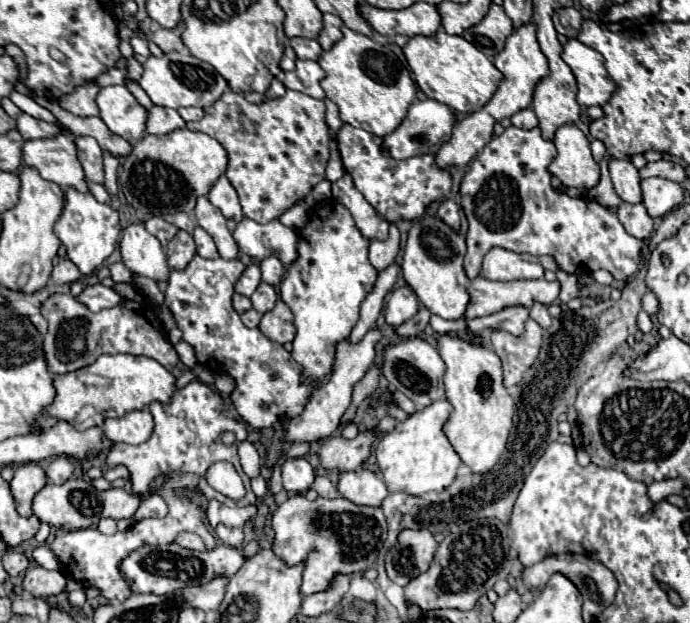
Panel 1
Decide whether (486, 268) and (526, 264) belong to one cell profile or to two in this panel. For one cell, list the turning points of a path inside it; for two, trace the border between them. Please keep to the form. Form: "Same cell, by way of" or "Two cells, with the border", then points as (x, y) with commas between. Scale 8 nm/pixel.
Same cell, by way of (506, 275)

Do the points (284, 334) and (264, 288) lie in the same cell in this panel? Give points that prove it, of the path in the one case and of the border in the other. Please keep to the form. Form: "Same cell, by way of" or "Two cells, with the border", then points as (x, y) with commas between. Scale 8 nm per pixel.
Two cells, with the border (262, 314), (267, 313), (267, 311), (271, 311), (271, 309), (274, 309), (279, 297)

